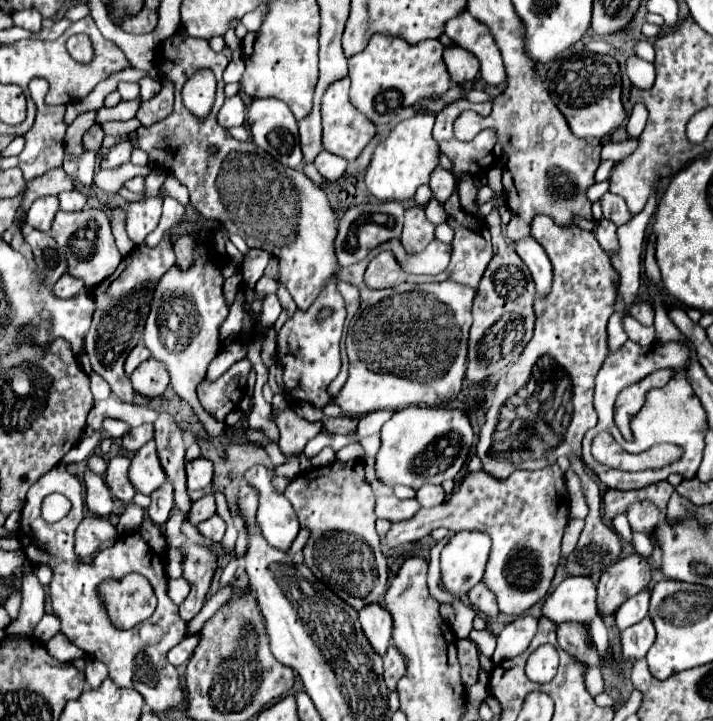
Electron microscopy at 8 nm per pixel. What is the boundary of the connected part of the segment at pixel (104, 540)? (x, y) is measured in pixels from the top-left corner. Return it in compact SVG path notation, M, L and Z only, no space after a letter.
M85 517L75 531L75 555L83 563L91 563L95 555L117 541L117 531L103 517Z

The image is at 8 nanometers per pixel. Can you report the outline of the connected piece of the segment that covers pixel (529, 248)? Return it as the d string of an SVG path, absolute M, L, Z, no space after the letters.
M523 237L515 241L515 253L529 267L539 295L547 293L547 289L551 289L551 261L543 247L533 237Z

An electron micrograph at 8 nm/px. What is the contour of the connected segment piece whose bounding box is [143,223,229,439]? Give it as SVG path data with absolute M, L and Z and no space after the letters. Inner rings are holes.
M187 223L187 225L179 225L179 229L185 229L187 235L195 241L195 253L193 253L193 265L187 271L181 271L177 265L173 265L157 283L155 289L155 297L151 303L151 311L145 323L145 331L143 331L143 341L147 345L147 349L151 351L151 355L157 361L163 361L169 369L171 375L171 387L175 389L175 393L185 399L193 413L199 417L201 427L207 431L207 435L211 439L221 439L225 435L225 423L217 421L215 417L209 417L205 413L205 409L201 407L195 387L199 385L199 381L205 377L209 363L217 357L217 351L221 349L221 337L219 337L219 327L223 325L223 321L229 315L229 305L227 299L223 295L223 275L221 275L221 261L217 259L217 251L211 249L211 243L215 239L215 231L211 227L199 225L199 223ZM169 295L191 295L197 307L197 313L201 319L197 319L193 329L167 329L167 321L159 321L157 317L157 307L161 303L163 297Z

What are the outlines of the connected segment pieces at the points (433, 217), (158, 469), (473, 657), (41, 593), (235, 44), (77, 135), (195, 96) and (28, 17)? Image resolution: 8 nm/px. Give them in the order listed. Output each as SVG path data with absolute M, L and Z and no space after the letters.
M431 199L431 201L427 203L425 213L427 213L427 219L434 225L439 225L447 221L447 211L445 211L443 203L437 201L437 199Z
M155 441L145 443L131 459L129 481L139 493L145 493L145 495L151 495L155 489L159 489L167 481L159 455L157 455Z
M457 639L459 651L459 665L461 665L461 681L469 689L479 679L479 661L477 661L477 647L471 639Z
M25 575L21 579L21 611L15 621L7 627L13 637L31 637L35 623L45 615L45 589L35 575Z
M233 19L231 25L229 25L229 29L227 29L227 33L225 33L225 44L231 51L241 47L242 40L235 34L235 27L237 27L239 23L241 23L239 19Z
M87 111L87 113L81 113L67 129L67 135L65 135L65 153L71 155L71 157L79 157L85 153L83 149L83 135L85 131L95 123L95 111Z
M201 69L195 71L183 85L181 91L181 99L183 105L187 107L187 111L191 115L195 115L197 119L205 119L209 117L211 109L213 109L213 101L215 101L215 75L209 69Z
M27 9L27 11L23 11L23 13L11 15L11 19L13 19L13 23L15 23L17 27L23 27L23 29L27 29L27 31L31 31L31 33L39 33L39 31L43 29L43 25L41 25L43 17L39 15L39 11Z

